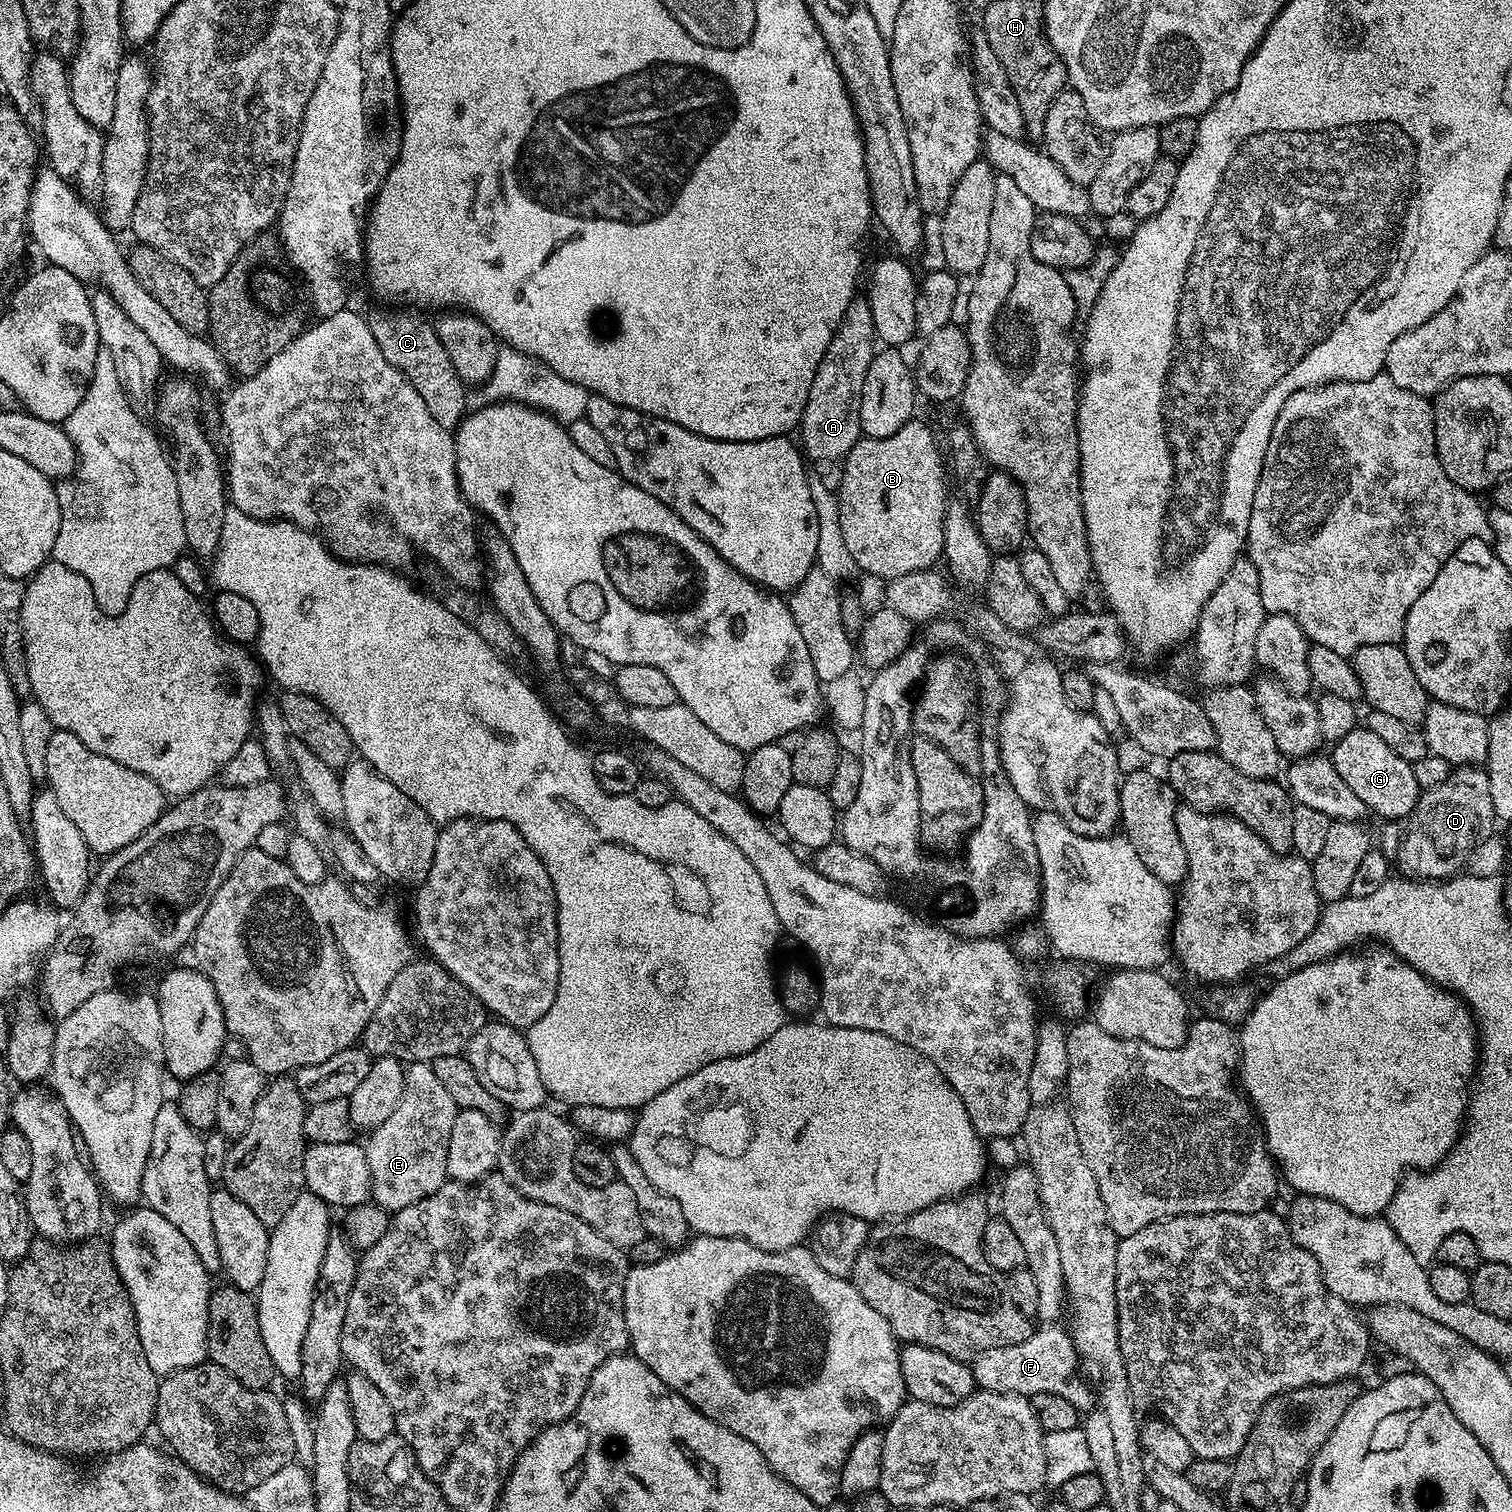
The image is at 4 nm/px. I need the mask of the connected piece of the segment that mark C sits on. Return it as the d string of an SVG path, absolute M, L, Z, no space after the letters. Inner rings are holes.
M400 311L404 312L367 313L366 319L370 326L370 334L374 334L374 342L378 342L378 350L382 350L382 358L386 358L386 362L390 362L390 366L394 366L394 370L402 373L406 382L410 382L410 386L414 386L414 390L418 390L418 398L422 398L422 402L426 402L426 410L430 410L434 422L438 422L438 426L454 430L466 415L464 406L466 385L463 380L458 378L458 374L450 362L450 354L446 354L446 346L442 346L442 342L438 342L435 327L429 321L427 324L422 317L415 316L415 314L420 315L415 311Z

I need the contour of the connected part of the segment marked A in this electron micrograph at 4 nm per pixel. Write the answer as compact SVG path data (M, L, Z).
M853 299L846 310L814 374L814 382L810 382L810 394L806 398L804 413L798 425L799 443L803 455L809 461L817 460L820 464L828 464L831 460L843 461L862 438L862 386L866 383L866 370L870 370L870 362L878 351L878 324L874 319L873 305L871 308L866 301L860 299Z

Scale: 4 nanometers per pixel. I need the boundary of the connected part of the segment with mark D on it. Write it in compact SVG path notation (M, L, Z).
M1468 766L1457 774L1450 774L1444 784L1436 788L1430 788L1420 793L1420 800L1416 803L1416 809L1406 824L1406 831L1400 841L1400 849L1396 860L1400 862L1400 868L1405 877L1417 882L1439 882L1449 879L1461 871L1467 865L1468 855L1477 842L1493 831L1492 823L1497 823L1498 817L1494 810L1494 802L1490 802L1490 782L1487 771L1480 766Z

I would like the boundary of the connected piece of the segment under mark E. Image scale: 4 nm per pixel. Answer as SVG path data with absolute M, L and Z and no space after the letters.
M409 1063L404 1069L404 1089L398 1106L386 1122L371 1129L372 1136L366 1143L370 1174L372 1175L371 1199L395 1214L406 1206L434 1194L449 1179L446 1154L450 1150L450 1130L454 1130L457 1114L450 1090L438 1082L431 1063Z

